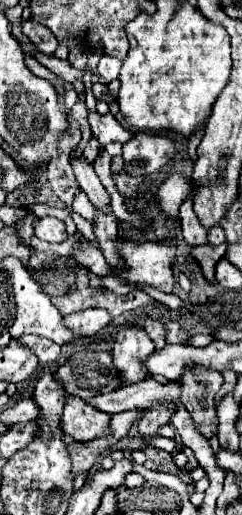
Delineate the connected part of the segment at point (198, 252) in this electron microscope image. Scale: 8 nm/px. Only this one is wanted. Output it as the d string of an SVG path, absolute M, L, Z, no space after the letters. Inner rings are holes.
M226 243L218 245L218 247L210 247L210 245L204 245L204 247L194 247L192 249L192 255L194 259L200 263L206 279L214 281L214 267L216 263L226 255Z

